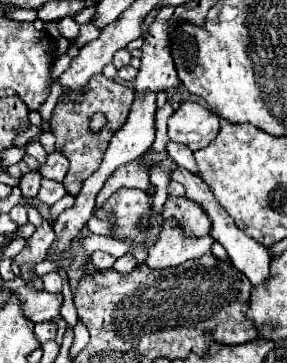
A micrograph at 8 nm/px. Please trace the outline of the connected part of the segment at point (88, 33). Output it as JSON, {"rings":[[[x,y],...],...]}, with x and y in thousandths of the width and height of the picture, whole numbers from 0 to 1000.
{"rings":[[[310,58],[310,63],[289,63],[289,69],[282,69],[282,91],[275,91],[275,102],[261,107],[261,124],[282,129],[289,118],[324,113],[345,91],[352,91],[352,85],[345,85],[331,69],[317,69],[317,58]]]}

